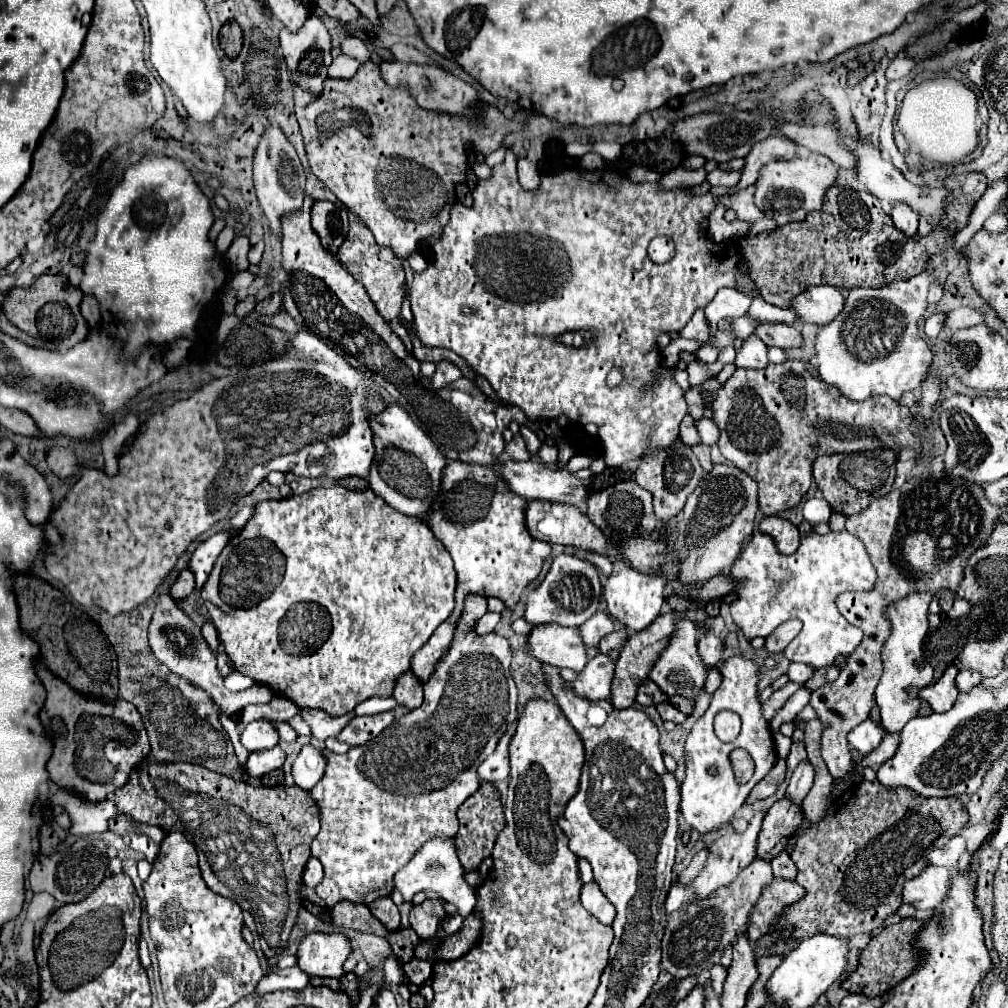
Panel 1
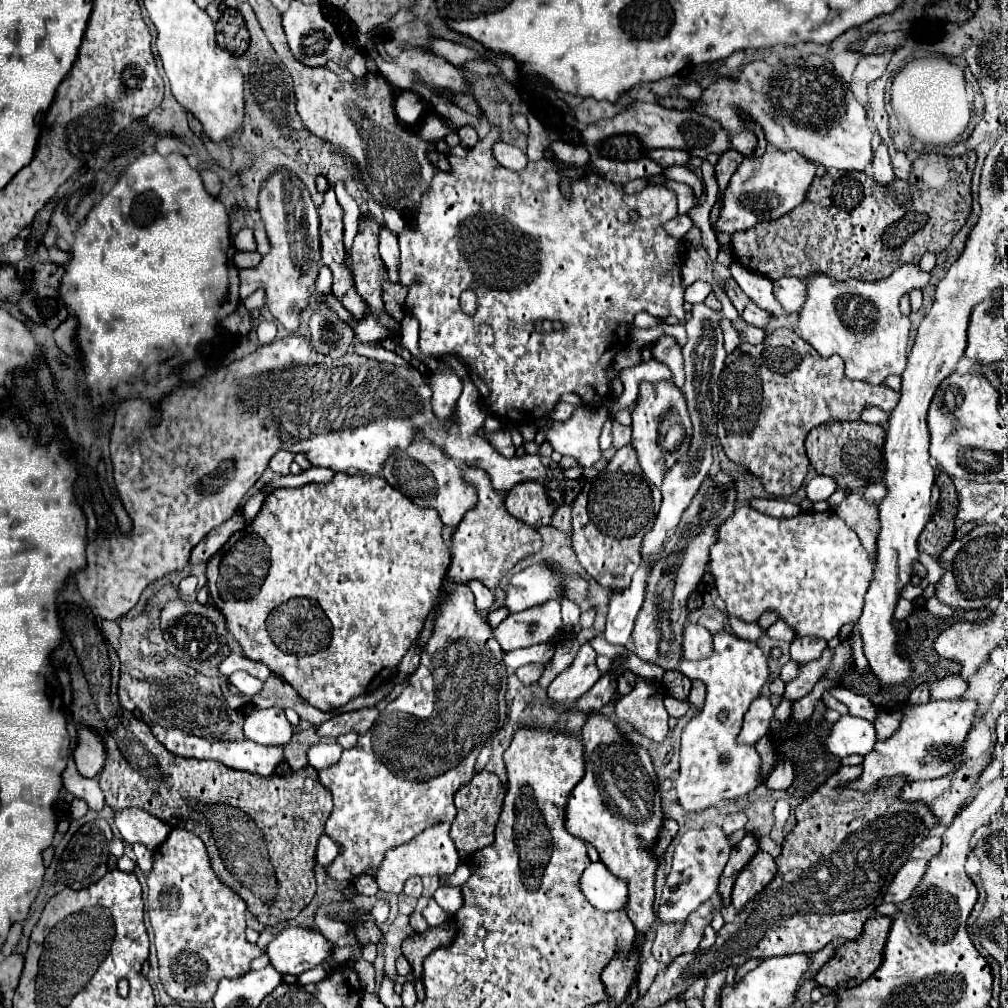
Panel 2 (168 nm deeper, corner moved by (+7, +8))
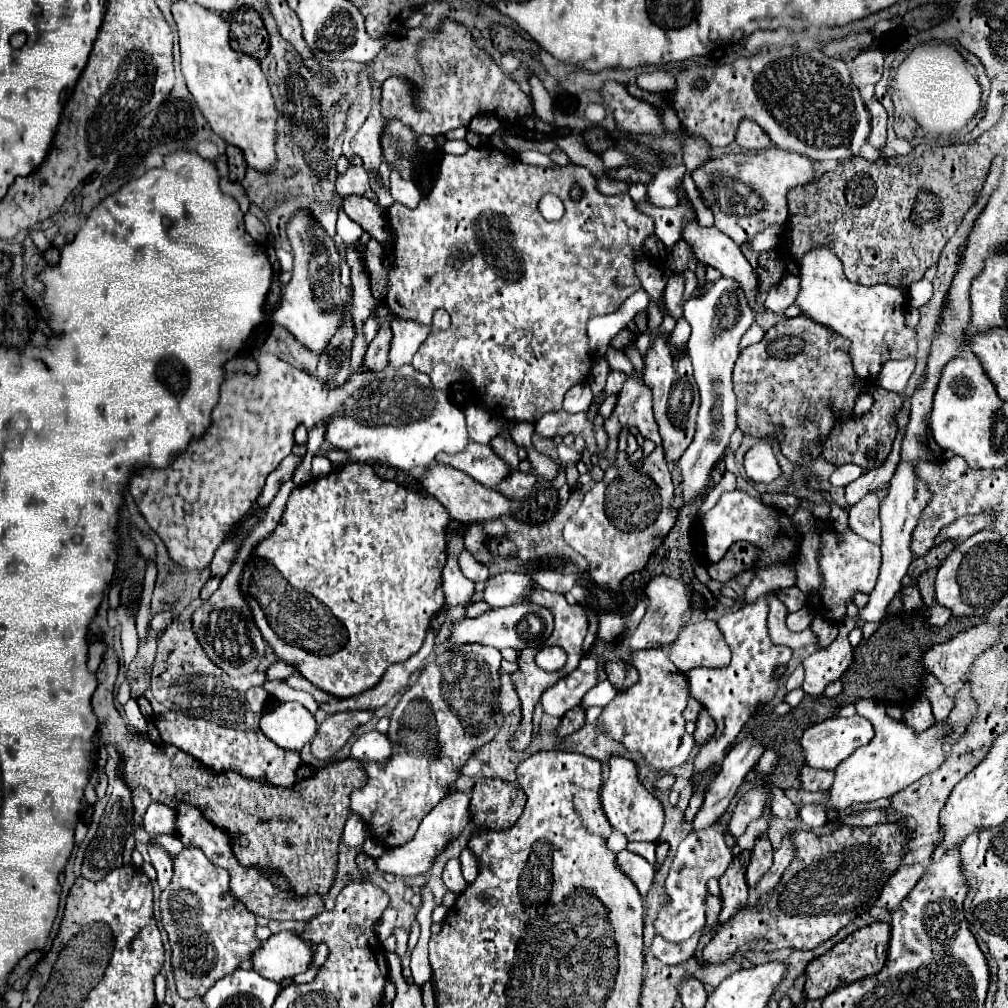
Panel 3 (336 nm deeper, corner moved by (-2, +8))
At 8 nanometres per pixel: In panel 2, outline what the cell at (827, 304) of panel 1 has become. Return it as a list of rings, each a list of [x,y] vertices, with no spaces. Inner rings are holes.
[[[783,277],[773,283],[775,297],[787,313],[799,313],[807,301],[807,281],[799,277]]]

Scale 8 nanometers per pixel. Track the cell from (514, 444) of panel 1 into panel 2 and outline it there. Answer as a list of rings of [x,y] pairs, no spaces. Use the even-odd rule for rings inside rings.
[[[479,429],[479,435],[483,435],[503,457],[513,457],[515,455],[515,447],[513,447],[513,441],[511,441],[511,433],[507,429],[501,429],[501,431],[491,433],[491,435],[487,435],[483,429]]]

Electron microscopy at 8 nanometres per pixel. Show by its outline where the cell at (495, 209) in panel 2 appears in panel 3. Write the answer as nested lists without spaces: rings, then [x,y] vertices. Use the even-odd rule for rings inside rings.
[[[494,147],[470,148],[464,155],[444,155],[437,173],[436,181],[430,192],[424,195],[416,209],[408,209],[402,203],[392,203],[386,211],[388,223],[392,231],[400,229],[400,235],[394,235],[394,265],[388,271],[388,293],[384,297],[386,307],[402,319],[412,319],[424,325],[432,325],[432,315],[438,307],[444,307],[452,315],[452,325],[446,331],[434,329],[428,339],[420,345],[414,355],[414,369],[426,373],[432,379],[432,385],[440,391],[446,391],[452,383],[458,381],[460,373],[468,373],[476,389],[488,397],[482,397],[486,409],[500,409],[500,417],[506,421],[528,421],[536,423],[544,413],[562,409],[564,395],[570,387],[586,381],[590,377],[592,359],[588,353],[588,335],[586,323],[592,315],[608,315],[614,313],[636,289],[640,289],[640,279],[634,275],[634,259],[642,255],[642,243],[646,237],[654,233],[654,219],[640,213],[636,203],[630,199],[628,193],[620,193],[614,197],[602,195],[596,185],[592,173],[582,165],[566,165],[560,169],[550,169],[542,165],[526,165],[520,159],[506,155]],[[578,185],[582,189],[582,197],[574,201],[570,197],[570,189]],[[554,193],[564,201],[566,213],[560,221],[546,221],[538,211],[538,201],[542,195]]]

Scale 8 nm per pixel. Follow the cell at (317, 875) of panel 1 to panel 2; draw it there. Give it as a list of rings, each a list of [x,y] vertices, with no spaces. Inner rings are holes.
[[[321,835],[319,843],[317,843],[317,851],[315,851],[315,863],[329,865],[335,859],[335,853],[339,853],[339,849],[335,849],[335,843],[329,837]]]

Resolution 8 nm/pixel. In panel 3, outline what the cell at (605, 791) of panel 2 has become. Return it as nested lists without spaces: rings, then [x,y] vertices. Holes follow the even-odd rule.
[[[610,757],[610,775],[602,785],[602,805],[610,825],[616,831],[622,831],[628,841],[656,841],[664,825],[664,809],[660,801],[644,789],[638,779],[638,769],[632,761],[624,757]]]

